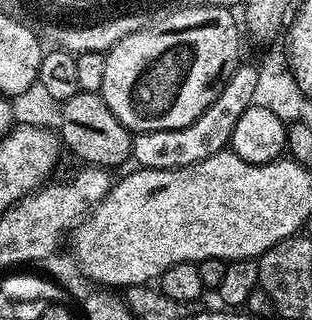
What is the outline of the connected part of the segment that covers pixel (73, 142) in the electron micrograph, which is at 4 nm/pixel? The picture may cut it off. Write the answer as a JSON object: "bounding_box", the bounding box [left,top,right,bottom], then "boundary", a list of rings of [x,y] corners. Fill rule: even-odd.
{"bounding_box":[58,92,133,170],"boundary":[[[78,92],[73,98],[62,101],[58,135],[61,137],[61,144],[76,156],[83,160],[84,165],[96,168],[116,170],[126,160],[132,159],[131,141],[133,133],[121,121],[115,117],[113,110],[109,110],[107,103],[103,101],[102,95],[98,92]]]}

